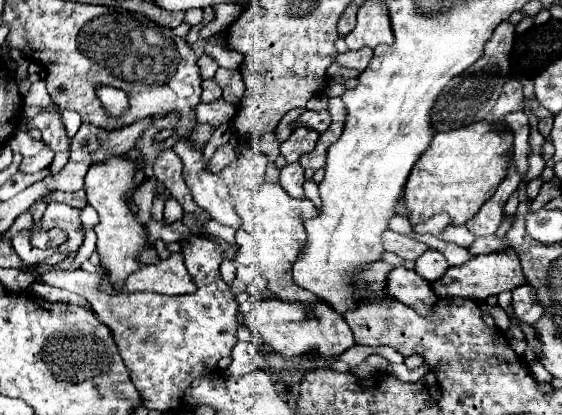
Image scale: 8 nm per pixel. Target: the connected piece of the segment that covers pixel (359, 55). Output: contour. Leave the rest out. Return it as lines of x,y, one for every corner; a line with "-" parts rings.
360,48
360,50
348,50
342,54
336,54
334,62
338,62
340,66
346,66
346,68
356,68
362,72
368,66
370,58
372,58
372,48

